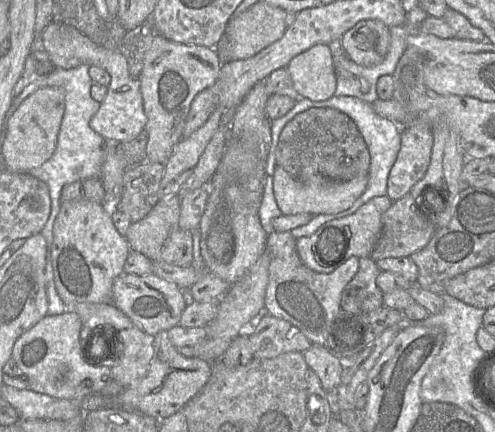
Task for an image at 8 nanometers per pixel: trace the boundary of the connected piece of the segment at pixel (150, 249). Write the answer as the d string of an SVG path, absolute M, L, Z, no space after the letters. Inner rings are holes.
M167 195L160 198L144 218L129 226L125 238L130 249L144 254L152 262L164 262L183 267L193 265L192 233L180 228L180 211L178 195Z

